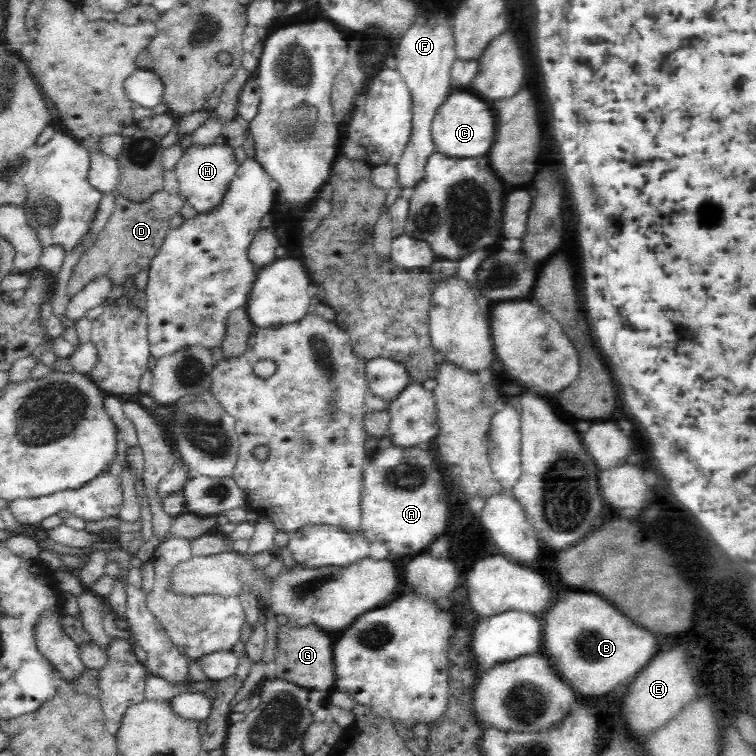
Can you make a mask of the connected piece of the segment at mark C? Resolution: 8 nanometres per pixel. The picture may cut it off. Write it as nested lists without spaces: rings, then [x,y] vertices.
[[[450,92],[446,100],[437,108],[431,122],[431,133],[435,151],[454,158],[476,158],[487,154],[495,134],[494,112],[476,96],[468,92]]]

